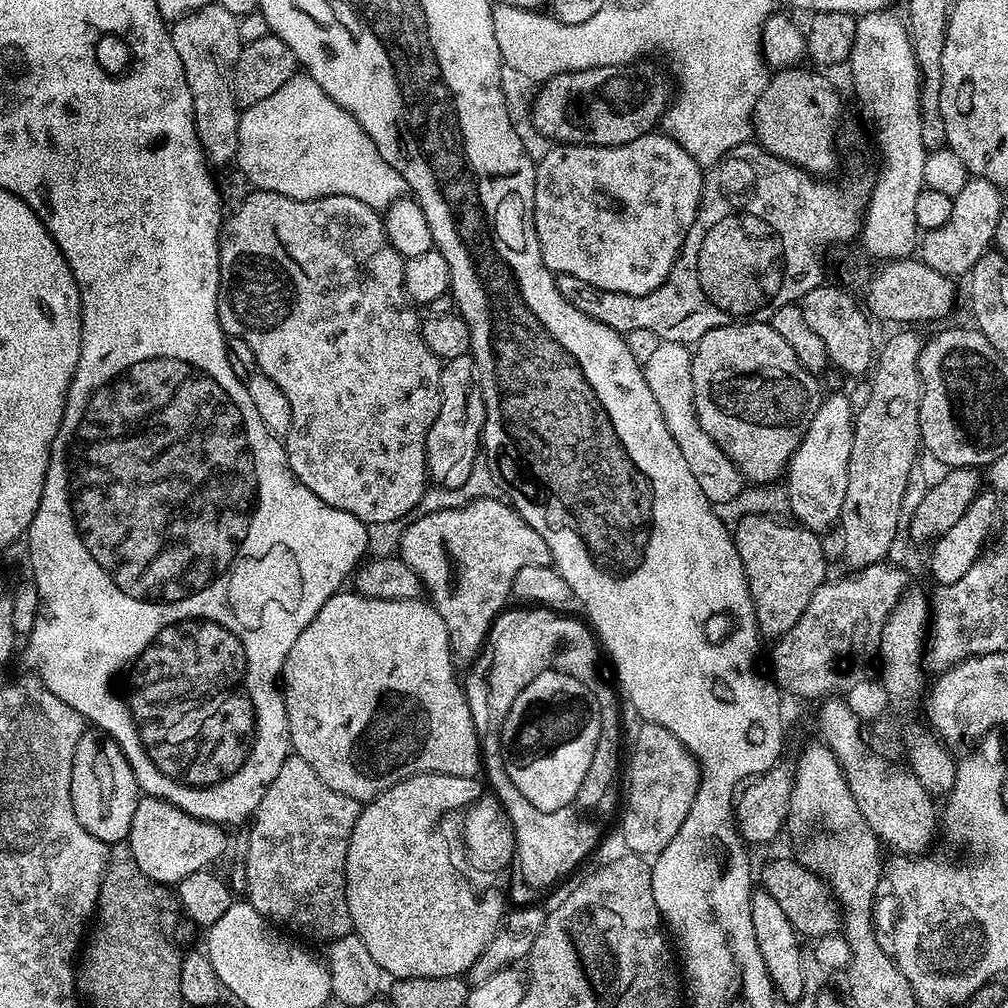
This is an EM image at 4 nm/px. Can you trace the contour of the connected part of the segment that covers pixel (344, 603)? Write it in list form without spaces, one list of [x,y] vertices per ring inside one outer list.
[[[355,590],[338,591],[324,603],[322,610],[318,610],[318,614],[314,614],[306,630],[302,630],[298,638],[294,638],[294,646],[290,646],[290,654],[286,654],[284,659],[282,691],[291,751],[306,762],[310,762],[314,774],[318,774],[318,778],[322,778],[322,782],[326,782],[330,790],[338,790],[338,794],[346,794],[361,802],[381,796],[390,786],[423,772],[437,772],[447,776],[479,777],[482,772],[480,735],[476,732],[474,718],[471,716],[471,708],[467,702],[467,694],[461,681],[459,679],[456,681],[456,675],[458,672],[454,667],[452,651],[448,645],[448,631],[431,603],[420,598],[383,600],[382,598],[366,598]]]

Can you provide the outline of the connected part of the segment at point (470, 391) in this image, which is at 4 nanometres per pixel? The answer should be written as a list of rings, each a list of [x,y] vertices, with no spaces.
[[[471,355],[443,361],[440,369],[440,409],[424,443],[428,479],[444,488],[461,487],[470,476],[473,462],[482,448],[484,397],[480,395]]]

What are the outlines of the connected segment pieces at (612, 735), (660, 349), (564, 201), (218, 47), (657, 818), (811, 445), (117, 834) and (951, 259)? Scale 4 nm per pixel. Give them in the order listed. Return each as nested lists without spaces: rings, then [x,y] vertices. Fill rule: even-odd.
[[[512,606],[500,613],[492,624],[488,632],[486,641],[486,655],[489,658],[489,674],[492,676],[492,700],[488,699],[488,704],[492,704],[492,728],[496,724],[504,724],[506,714],[510,706],[514,706],[514,698],[534,682],[534,678],[543,672],[565,672],[574,678],[578,678],[582,683],[591,687],[596,696],[596,702],[600,706],[600,737],[598,746],[594,750],[594,758],[582,786],[578,790],[575,803],[581,809],[592,810],[595,804],[600,804],[604,800],[604,795],[612,788],[612,783],[616,780],[616,771],[621,771],[622,756],[620,760],[620,704],[618,692],[615,687],[612,688],[606,681],[600,680],[600,660],[596,657],[596,648],[598,652],[598,640],[594,635],[593,629],[589,627],[583,619],[575,620],[572,616],[560,616],[559,611],[550,608],[541,608],[539,606]]]
[[[660,341],[653,356],[642,362],[646,386],[650,386],[650,394],[654,394],[654,402],[662,410],[662,418],[674,438],[678,442],[678,450],[682,450],[682,458],[686,458],[686,466],[698,478],[698,486],[702,486],[702,494],[712,505],[727,502],[745,487],[746,481],[736,469],[735,462],[702,430],[696,417],[694,406],[694,382],[692,381],[692,354],[687,344]]]
[[[656,130],[613,148],[597,144],[552,146],[536,164],[534,182],[532,213],[542,262],[553,274],[574,274],[590,286],[618,294],[641,296],[658,290],[666,282],[700,209],[705,175],[705,169],[677,140]]]
[[[210,2],[196,12],[180,17],[170,28],[174,50],[182,58],[186,86],[192,95],[192,117],[208,163],[230,165],[236,159],[240,112],[232,94],[232,71],[242,47],[239,38],[239,19],[226,6]]]
[[[647,722],[639,725],[641,728],[636,732],[636,741],[632,744],[632,757],[627,757],[626,772],[628,768],[628,805],[624,808],[624,817],[620,820],[620,828],[624,831],[624,844],[629,853],[634,856],[643,856],[645,858],[655,858],[660,855],[662,850],[666,850],[666,846],[670,846],[670,838],[674,838],[674,834],[678,834],[678,830],[682,826],[682,822],[686,822],[686,814],[690,814],[690,806],[696,797],[696,791],[700,785],[700,765],[696,763],[691,752],[688,752],[686,746],[682,742],[678,742],[678,738],[674,734],[670,734],[670,730],[666,730],[657,724],[649,724]]]
[[[825,395],[818,406],[818,414],[806,430],[803,442],[788,463],[786,489],[790,512],[811,532],[823,534],[828,529],[833,529],[842,514],[842,501],[846,499],[846,478],[850,466],[853,423],[854,404],[852,408],[851,402],[844,396]]]
[[[85,730],[80,735],[72,763],[70,794],[78,822],[82,822],[84,829],[94,834],[94,838],[109,846],[127,841],[138,799],[138,785],[128,759],[122,754],[116,739],[108,733]]]
[[[969,178],[960,196],[964,198],[953,199],[950,218],[946,218],[942,226],[925,231],[918,244],[919,259],[926,266],[938,270],[938,274],[949,278],[967,277],[974,262],[978,262],[978,258],[993,247],[998,218],[1006,206],[1006,200],[1000,197],[1003,196],[1001,189],[985,180]],[[969,196],[972,200],[966,200]]]

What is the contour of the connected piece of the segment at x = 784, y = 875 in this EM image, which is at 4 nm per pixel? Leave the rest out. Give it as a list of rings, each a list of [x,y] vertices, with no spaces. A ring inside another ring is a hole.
[[[776,858],[770,861],[762,876],[762,882],[763,889],[777,899],[786,913],[786,918],[790,919],[791,925],[801,937],[817,940],[833,935],[839,929],[842,914],[834,895],[819,876],[814,875],[797,859]]]

